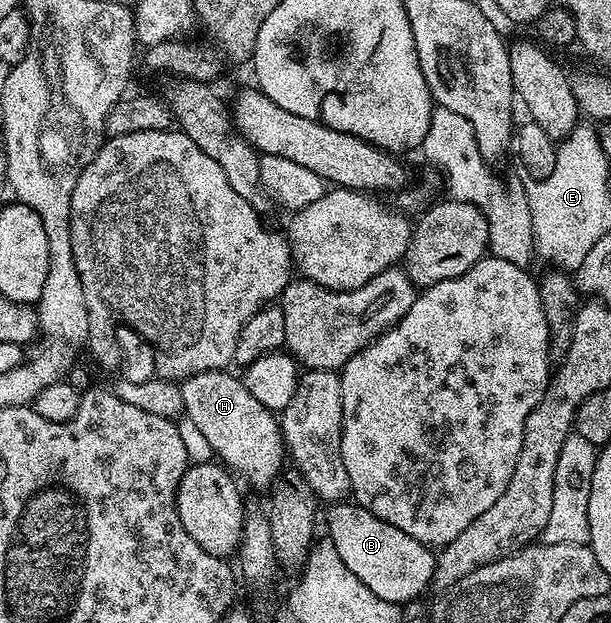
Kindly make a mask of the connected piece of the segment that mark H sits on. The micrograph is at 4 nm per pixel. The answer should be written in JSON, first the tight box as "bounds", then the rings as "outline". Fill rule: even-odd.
{"bounds":[180,369,285,490],"outline":[[[225,369],[194,374],[182,380],[180,387],[186,420],[202,432],[220,462],[251,486],[268,490],[278,480],[283,457],[285,459],[281,426],[274,412],[247,391],[242,378],[229,374]]]}

